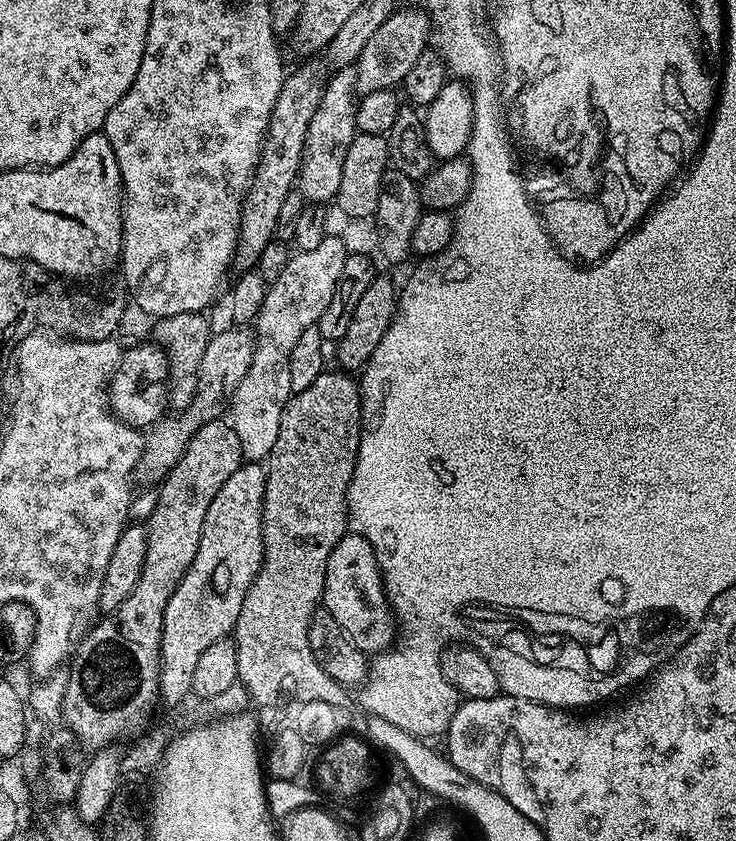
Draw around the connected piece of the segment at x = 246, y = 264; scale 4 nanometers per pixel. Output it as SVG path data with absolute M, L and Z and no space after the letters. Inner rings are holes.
M304 62L297 72L289 71L282 82L282 90L278 90L278 102L274 102L272 117L268 123L268 135L264 146L260 150L260 162L256 165L255 177L245 195L244 203L240 210L240 230L236 233L236 256L239 267L244 270L255 269L262 250L277 235L276 223L278 210L282 210L282 202L287 196L293 195L294 185L300 174L300 163L306 142L306 130L310 126L310 118L314 118L314 110L318 110L318 102L324 93L325 83L320 80L320 68L316 62Z

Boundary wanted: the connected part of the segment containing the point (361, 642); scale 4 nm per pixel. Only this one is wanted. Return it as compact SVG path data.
M346 534L338 542L338 546L334 546L326 562L322 606L327 612L334 614L334 622L342 626L344 635L359 652L379 654L393 643L394 613L384 591L384 577L380 575L376 555L366 538Z

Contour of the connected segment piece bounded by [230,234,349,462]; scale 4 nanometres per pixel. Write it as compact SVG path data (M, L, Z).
M335 234L324 237L324 241L318 245L318 250L306 250L296 252L289 259L286 270L278 274L278 278L268 285L268 293L262 302L262 310L254 321L254 347L252 349L252 361L250 370L242 378L242 382L236 384L230 397L230 423L238 434L238 442L242 446L244 460L248 462L267 461L268 455L274 450L274 442L278 439L278 426L282 422L282 410L288 404L289 396L293 395L290 386L290 353L294 351L294 345L298 337L307 330L315 328L322 310L330 306L330 298L334 298L334 290L340 281L342 266L346 262L349 249Z

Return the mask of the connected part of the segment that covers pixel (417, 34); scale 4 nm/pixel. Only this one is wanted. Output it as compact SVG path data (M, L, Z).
M415 11L393 12L386 22L382 22L382 26L378 26L378 34L374 34L374 38L370 38L366 46L362 46L362 54L354 65L357 93L392 90L403 85L406 74L410 74L414 62L418 62L418 54L425 52L430 44L430 25L427 15L423 11Z

